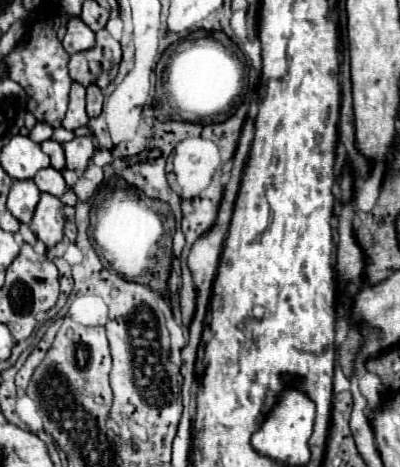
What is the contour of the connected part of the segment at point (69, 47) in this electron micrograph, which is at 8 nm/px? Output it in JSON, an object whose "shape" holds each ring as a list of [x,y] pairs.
{"shape":[[[71,18],[67,22],[63,48],[69,54],[75,54],[79,50],[89,50],[91,46],[95,46],[95,32],[81,18]]]}

